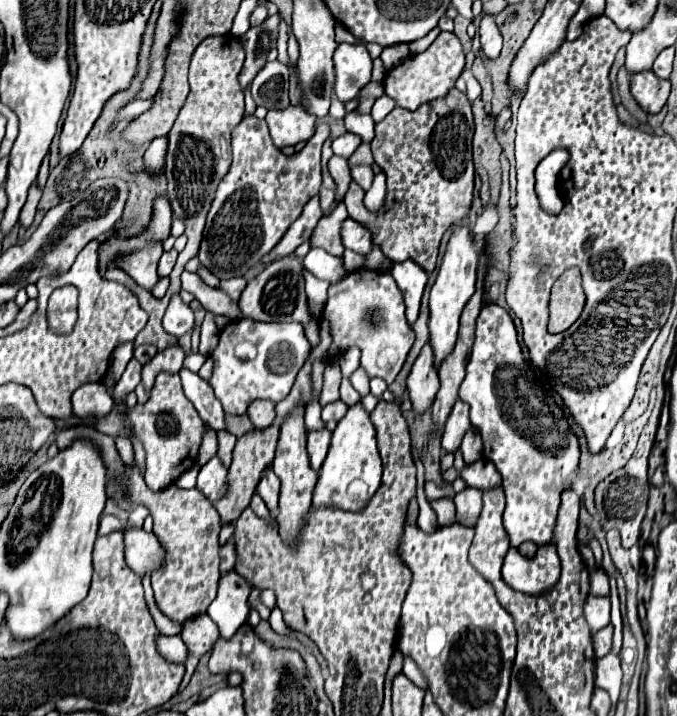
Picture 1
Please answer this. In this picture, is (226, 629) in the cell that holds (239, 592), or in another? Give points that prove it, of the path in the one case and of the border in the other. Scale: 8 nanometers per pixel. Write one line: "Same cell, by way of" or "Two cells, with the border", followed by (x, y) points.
Same cell, by way of (227, 610)

